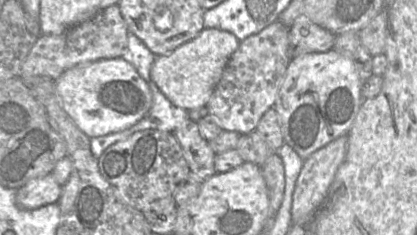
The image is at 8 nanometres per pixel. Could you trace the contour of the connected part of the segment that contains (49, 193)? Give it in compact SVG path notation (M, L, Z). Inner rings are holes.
M52 173L29 180L17 190L16 204L25 210L34 210L49 204L58 203L62 193Z

